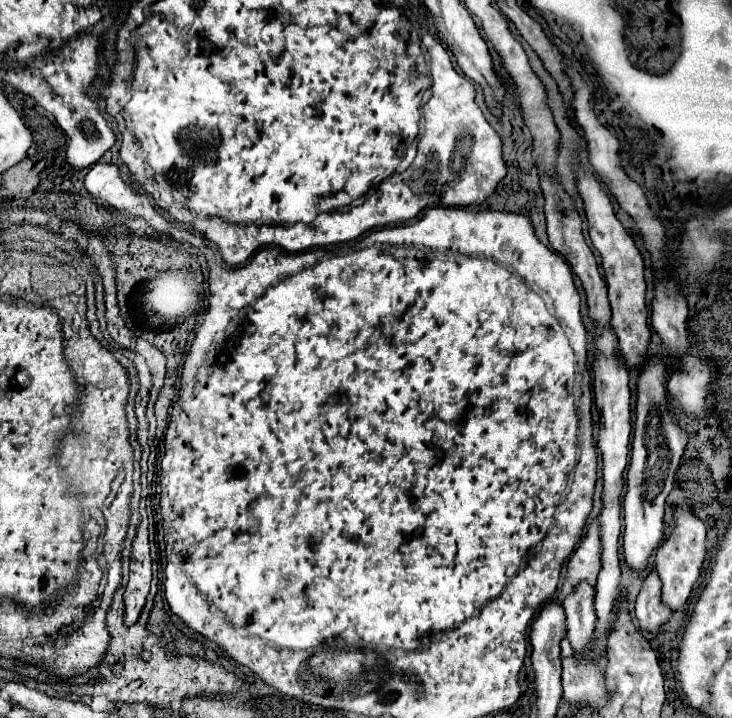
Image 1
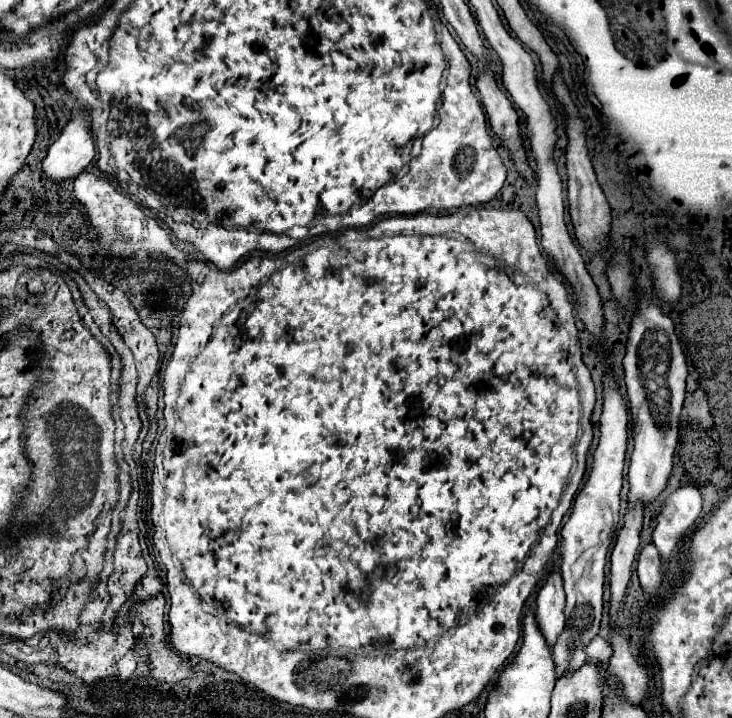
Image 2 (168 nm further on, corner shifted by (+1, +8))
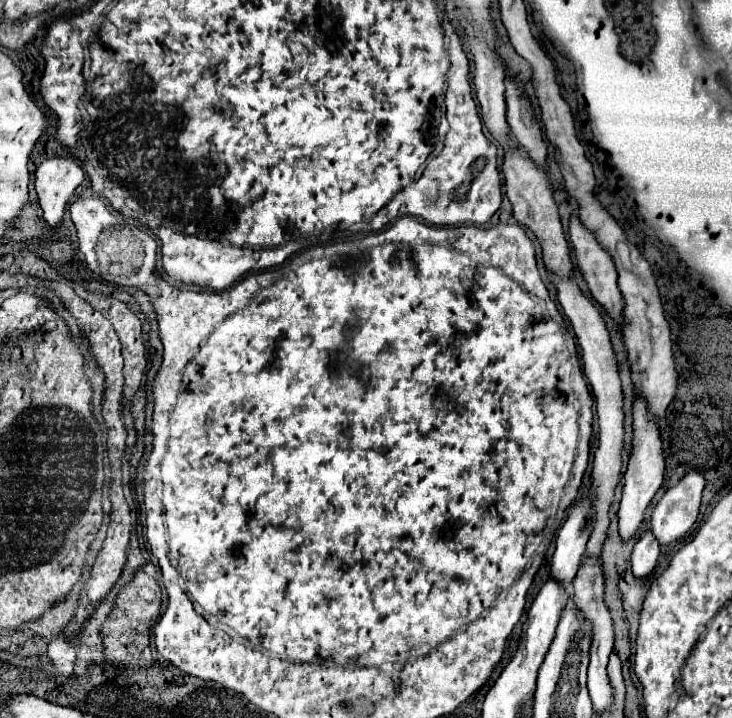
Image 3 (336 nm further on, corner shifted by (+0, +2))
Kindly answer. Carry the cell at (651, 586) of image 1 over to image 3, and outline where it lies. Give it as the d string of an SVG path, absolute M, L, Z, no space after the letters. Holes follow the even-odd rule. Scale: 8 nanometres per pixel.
M643 532L631 552L631 568L637 578L651 574L659 558L659 542L651 532Z

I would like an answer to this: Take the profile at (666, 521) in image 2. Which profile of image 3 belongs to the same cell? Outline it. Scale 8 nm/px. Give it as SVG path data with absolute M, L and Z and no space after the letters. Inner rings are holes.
M691 470L663 494L651 516L651 530L659 544L669 544L689 532L699 516L703 486L703 474Z

